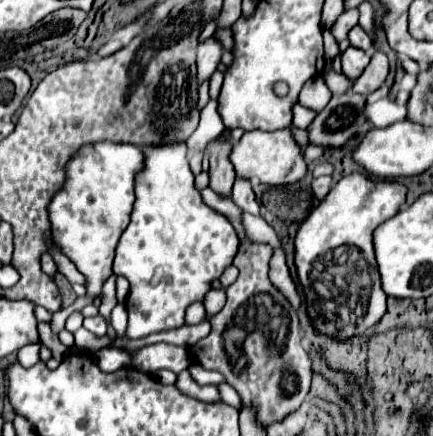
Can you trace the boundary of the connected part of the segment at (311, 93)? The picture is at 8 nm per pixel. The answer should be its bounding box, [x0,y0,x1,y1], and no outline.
[299,75,331,111]

